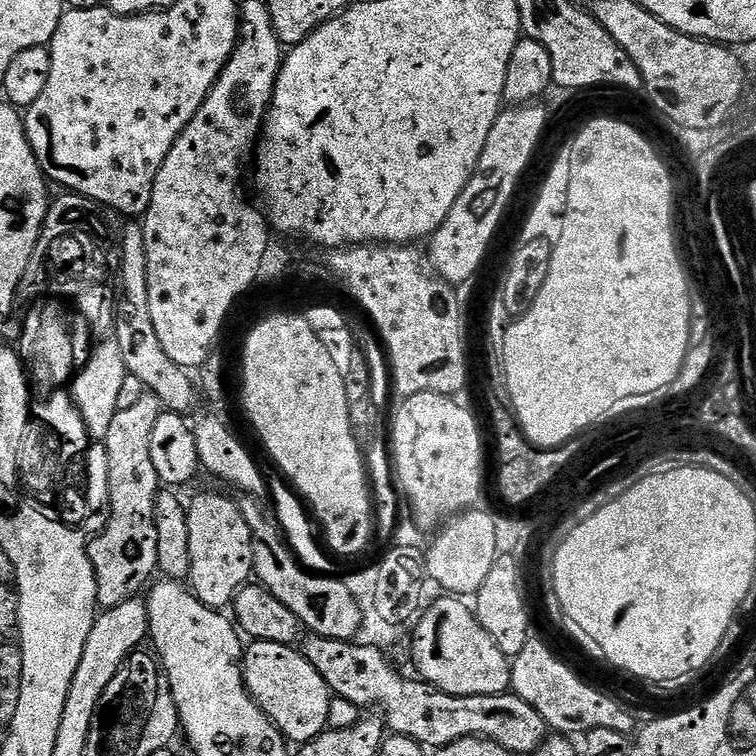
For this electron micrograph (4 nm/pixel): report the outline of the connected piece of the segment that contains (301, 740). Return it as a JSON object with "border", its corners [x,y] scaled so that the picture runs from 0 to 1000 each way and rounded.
{"border":[[[340,845],[327,853],[323,864],[323,905],[328,917],[339,927],[351,944],[360,952],[360,958],[376,972],[376,978],[388,985],[409,984],[411,979],[421,976],[434,963],[437,950],[437,929],[442,925],[442,915],[434,911],[434,899],[402,868],[401,861],[393,860],[385,852],[369,852],[365,848],[349,848]]]}

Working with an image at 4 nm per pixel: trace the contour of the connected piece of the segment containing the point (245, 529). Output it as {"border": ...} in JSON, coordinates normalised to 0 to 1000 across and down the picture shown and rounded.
{"border":[[[270,651],[247,663],[251,693],[251,776],[272,802],[296,807],[308,798],[317,779],[336,762],[333,702],[316,665],[286,651]]]}

